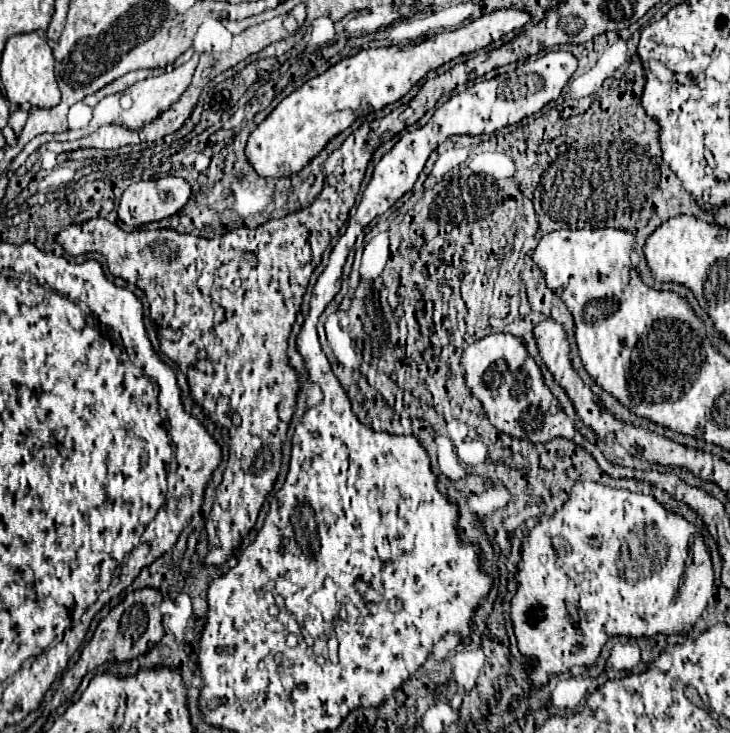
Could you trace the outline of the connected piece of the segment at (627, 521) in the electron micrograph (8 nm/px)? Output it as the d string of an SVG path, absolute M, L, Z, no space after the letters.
M576 482L570 490L568 502L562 506L560 512L556 512L552 518L542 520L524 540L522 548L522 562L520 562L520 572L518 572L518 590L516 596L512 598L512 622L514 622L514 632L518 638L518 648L526 656L534 656L534 670L532 670L532 682L536 686L546 684L552 674L568 672L572 666L590 666L596 662L602 646L610 636L652 636L652 634L674 634L682 630L690 630L696 622L696 618L704 612L708 606L708 600L714 592L714 568L710 560L710 550L704 542L704 538L698 534L696 526L688 522L684 516L676 514L674 510L662 506L652 494L636 494L628 490L616 490L610 486L602 486L598 482Z

